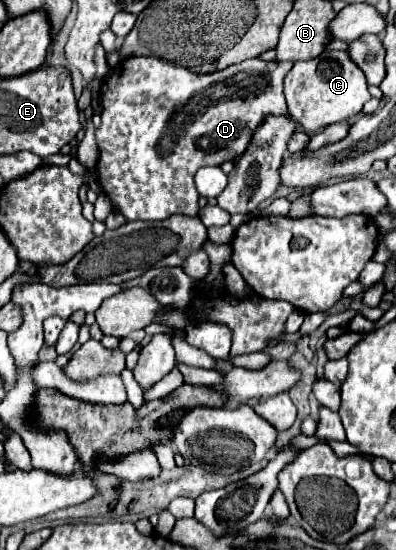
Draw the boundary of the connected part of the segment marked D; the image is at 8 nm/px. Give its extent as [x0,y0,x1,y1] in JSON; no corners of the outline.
[96,57,292,221]

